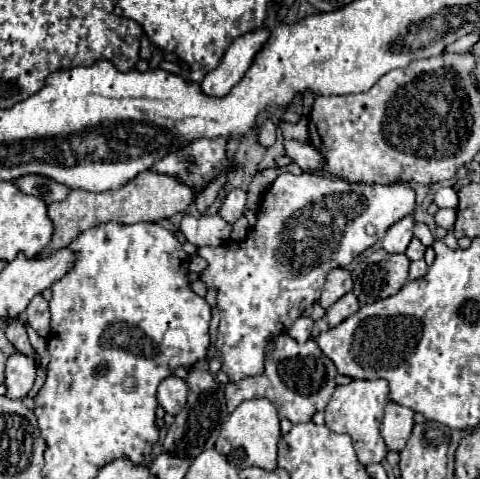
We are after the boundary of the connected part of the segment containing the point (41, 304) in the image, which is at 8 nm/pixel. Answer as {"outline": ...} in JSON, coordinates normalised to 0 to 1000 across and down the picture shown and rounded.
{"outline":[[[75,616],[58,645],[50,649],[50,662],[58,670],[58,678],[83,699],[83,704],[100,704],[104,695],[104,649],[100,649],[100,628],[88,616]]]}

